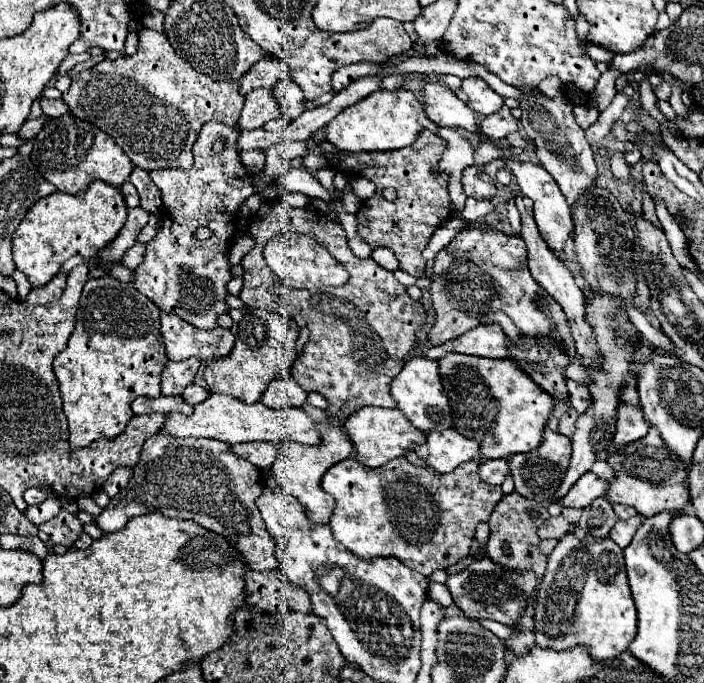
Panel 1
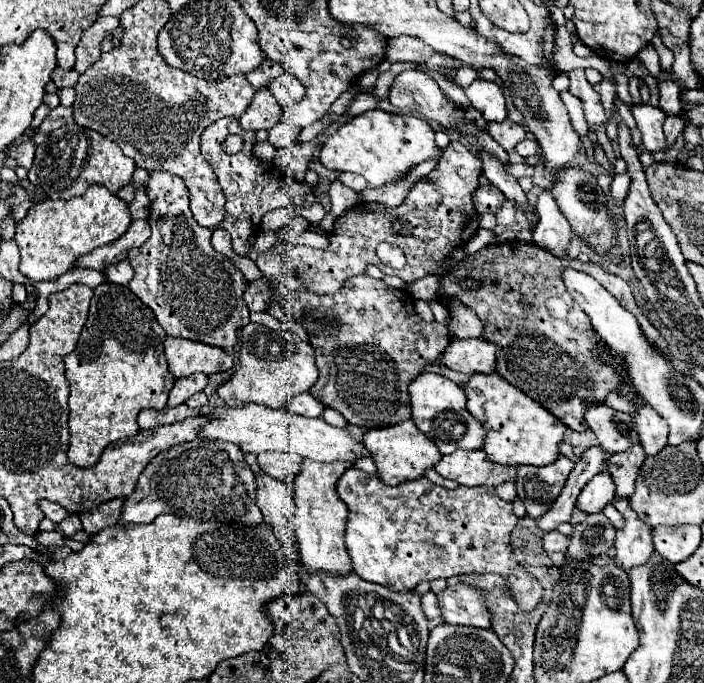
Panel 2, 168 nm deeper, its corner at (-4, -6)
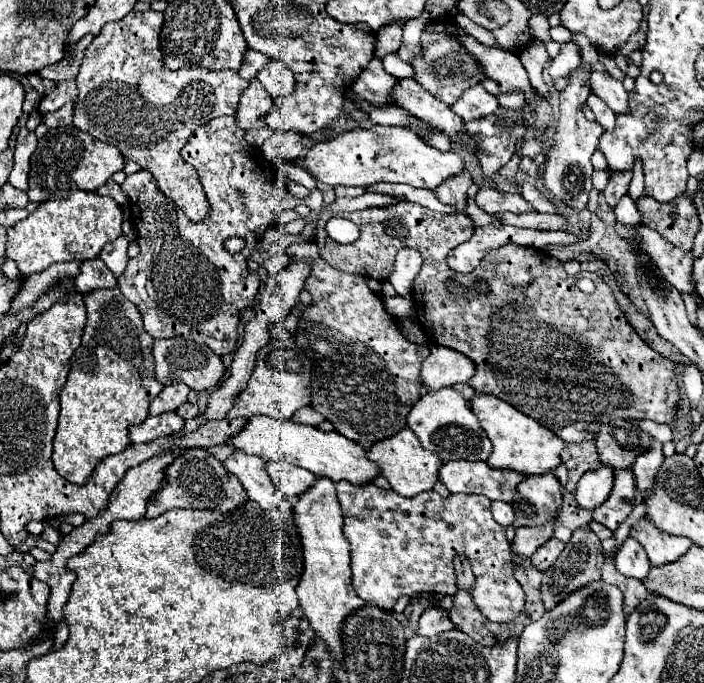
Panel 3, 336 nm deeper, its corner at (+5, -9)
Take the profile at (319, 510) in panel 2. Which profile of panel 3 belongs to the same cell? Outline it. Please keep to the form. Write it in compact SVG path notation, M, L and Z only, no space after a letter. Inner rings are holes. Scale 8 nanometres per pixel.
M320 477L320 485L300 495L294 501L294 521L300 529L302 545L304 545L304 577L296 587L300 597L300 607L314 629L314 633L326 643L334 661L344 663L342 651L342 627L348 615L356 609L364 607L364 601L356 595L352 587L352 571L350 571L350 545L342 533L342 513L336 501L336 491L332 481Z

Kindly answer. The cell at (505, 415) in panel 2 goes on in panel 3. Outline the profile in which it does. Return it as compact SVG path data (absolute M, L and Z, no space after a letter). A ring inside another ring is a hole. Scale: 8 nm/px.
M474 395L472 399L472 411L476 413L482 429L488 433L494 449L488 459L488 465L496 469L514 469L524 475L544 475L548 471L554 471L562 461L560 453L566 447L560 437L554 433L548 433L540 423L532 421L512 405L496 399L496 397L484 397L484 395Z

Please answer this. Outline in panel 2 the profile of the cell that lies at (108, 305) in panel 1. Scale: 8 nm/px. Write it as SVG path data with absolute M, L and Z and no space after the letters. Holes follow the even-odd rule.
M105 282L93 290L89 318L87 324L83 326L77 348L69 356L65 356L65 376L71 386L69 392L71 444L67 452L71 464L93 466L105 446L131 438L139 432L137 414L141 408L157 408L157 410L165 408L167 394L171 392L175 382L163 354L165 336L167 334L157 322L153 310L145 308L145 304L127 286Z

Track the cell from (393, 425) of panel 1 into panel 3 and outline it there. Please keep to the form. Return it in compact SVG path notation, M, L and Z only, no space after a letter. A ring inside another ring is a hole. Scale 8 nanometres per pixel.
M402 429L400 433L396 433L396 437L390 437L388 441L378 441L368 451L368 457L380 467L392 489L402 497L414 497L422 491L430 491L438 481L438 469L442 467L440 457L436 457L432 451L426 451L410 429Z

